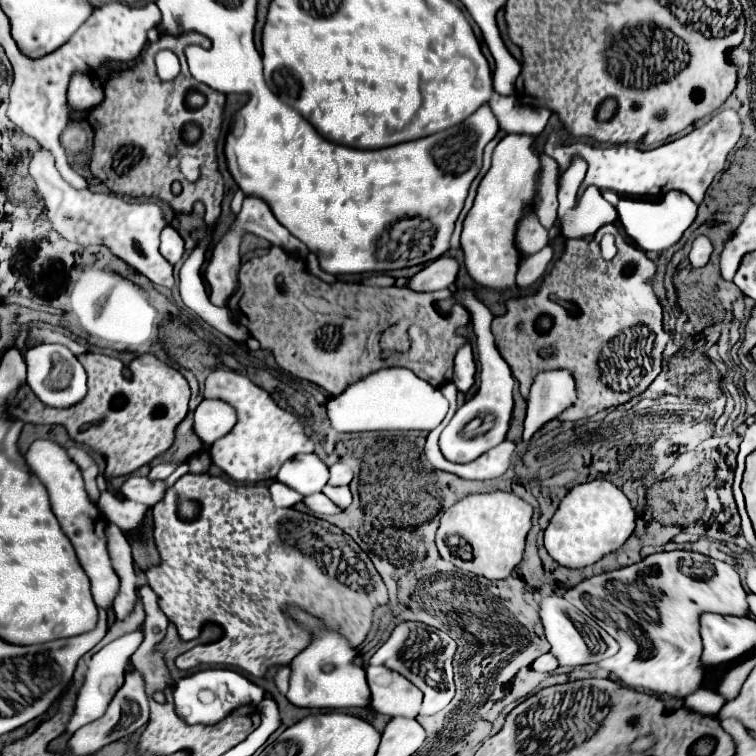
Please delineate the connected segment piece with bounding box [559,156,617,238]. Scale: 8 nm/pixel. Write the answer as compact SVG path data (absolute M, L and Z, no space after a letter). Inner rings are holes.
M579 156L571 158L571 168L565 170L565 174L561 176L561 184L559 184L559 218L563 224L563 236L565 238L581 238L581 236L593 236L601 226L615 222L617 220L617 210L601 196L601 190L595 186L589 186L585 190L585 194L581 196L581 200L577 200L579 188L585 180L587 174L587 162Z

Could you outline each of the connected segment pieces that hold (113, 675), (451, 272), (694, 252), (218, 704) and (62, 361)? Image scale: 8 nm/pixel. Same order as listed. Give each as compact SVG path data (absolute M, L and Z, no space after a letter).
M133 630L133 632L127 632L127 634L119 636L117 640L103 646L97 654L93 654L93 658L89 662L89 668L87 668L87 674L85 674L85 682L79 688L79 694L77 694L77 700L75 700L75 710L73 710L73 714L67 722L67 728L65 728L67 734L71 734L77 728L81 728L83 724L89 724L91 720L97 720L99 716L103 716L103 712L107 710L107 704L111 702L115 692L121 688L121 684L125 680L125 674L131 666L131 656L141 646L141 642L143 642L143 632Z
M441 256L439 260L431 262L425 270L415 274L411 278L409 288L419 290L419 292L451 288L457 280L457 274L459 274L459 262L451 256Z
M699 236L699 238L695 238L695 242L693 242L693 248L691 248L691 252L689 252L689 260L691 260L691 264L693 264L695 268L705 266L705 264L709 262L711 252L713 252L713 246L711 246L709 238Z
M209 668L197 674L185 676L177 682L173 692L175 710L187 724L215 724L239 706L259 704L263 696L265 696L263 688L259 688L257 684L249 682L245 676L229 668Z
M37 344L37 346L25 350L25 362L27 362L27 384L47 406L53 406L53 408L73 406L85 396L85 392L87 392L85 370L67 346Z

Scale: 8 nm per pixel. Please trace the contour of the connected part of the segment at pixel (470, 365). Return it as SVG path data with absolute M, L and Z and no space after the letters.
M467 342L463 348L459 348L455 356L453 382L461 392L469 392L469 388L475 384L475 374L477 374L477 364L475 364L471 342Z

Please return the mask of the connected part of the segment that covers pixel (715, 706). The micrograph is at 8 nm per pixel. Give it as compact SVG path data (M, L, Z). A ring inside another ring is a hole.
M699 688L697 692L693 692L691 696L685 698L685 706L703 716L717 716L721 712L721 708L725 706L725 700L715 690Z

